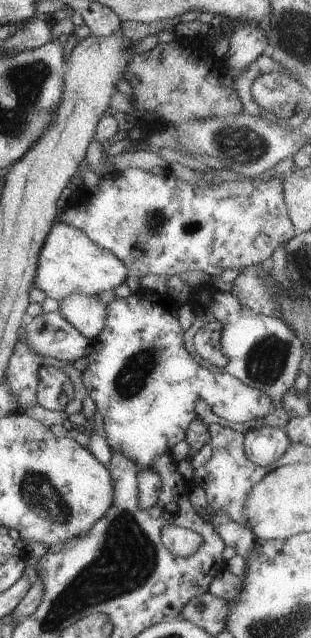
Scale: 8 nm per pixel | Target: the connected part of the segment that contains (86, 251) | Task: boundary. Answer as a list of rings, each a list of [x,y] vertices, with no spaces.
[[[54,222],[39,253],[33,287],[58,301],[72,294],[98,296],[126,282],[128,269],[111,251],[94,243],[72,224]]]

